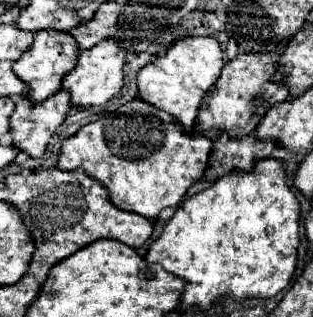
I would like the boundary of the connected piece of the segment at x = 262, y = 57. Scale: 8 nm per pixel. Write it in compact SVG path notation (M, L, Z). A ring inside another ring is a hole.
M239 53L233 61L229 61L223 67L221 77L207 91L197 115L197 127L225 129L231 137L251 135L269 107L289 99L287 85L283 85L281 81L271 81L275 71L277 71L275 53Z

